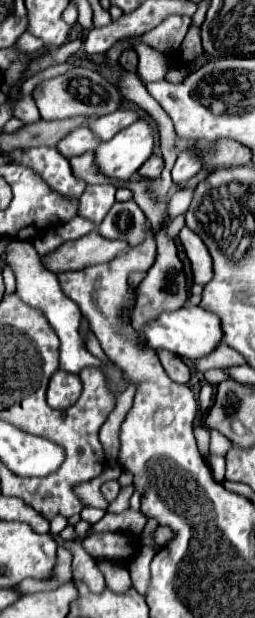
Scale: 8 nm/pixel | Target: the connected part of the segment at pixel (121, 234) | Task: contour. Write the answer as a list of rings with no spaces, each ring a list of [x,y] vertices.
[[[133,200],[115,202],[101,222],[99,234],[109,240],[125,240],[133,248],[145,238],[145,222],[145,214]]]

